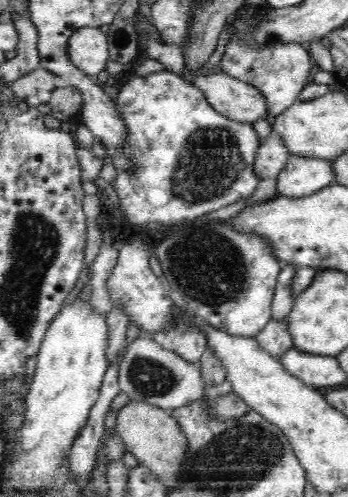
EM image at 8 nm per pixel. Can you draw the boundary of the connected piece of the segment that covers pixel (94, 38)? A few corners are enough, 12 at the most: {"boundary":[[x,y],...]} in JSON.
{"boundary":[[83,27],[68,41],[76,67],[96,76],[106,70],[108,35]]}

